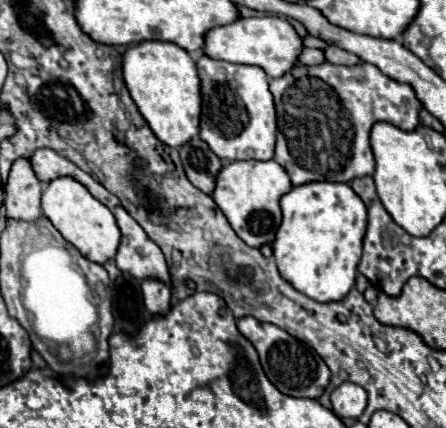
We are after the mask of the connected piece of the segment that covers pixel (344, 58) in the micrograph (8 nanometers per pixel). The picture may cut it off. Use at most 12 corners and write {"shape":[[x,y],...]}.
{"shape":[[338,46],[322,48],[332,64],[354,66],[362,62]]}

